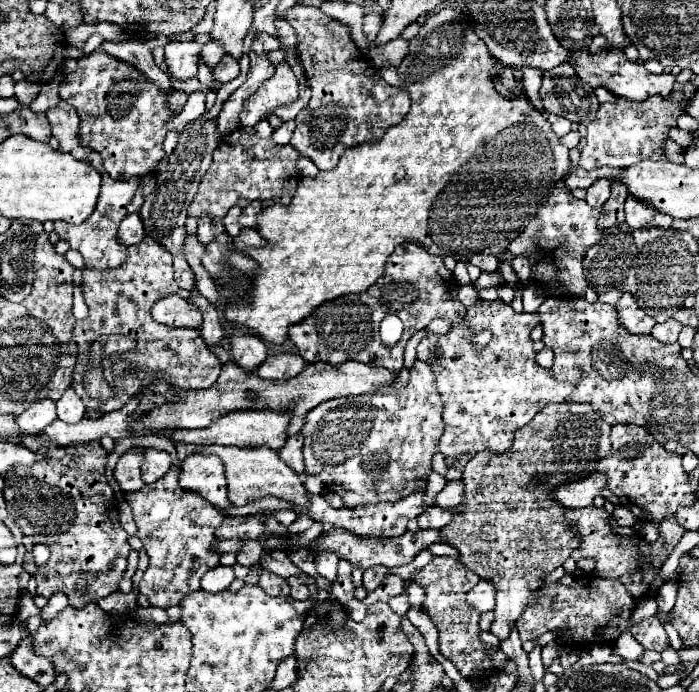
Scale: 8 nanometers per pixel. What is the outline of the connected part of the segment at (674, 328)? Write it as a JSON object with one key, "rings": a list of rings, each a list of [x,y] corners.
{"rings":[[[667,320],[663,324],[655,324],[653,330],[651,330],[651,336],[655,336],[657,340],[665,342],[665,344],[673,344],[681,332],[681,324],[675,322],[675,320]]]}

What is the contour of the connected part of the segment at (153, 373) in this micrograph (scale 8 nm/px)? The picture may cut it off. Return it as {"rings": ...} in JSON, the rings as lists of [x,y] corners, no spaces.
{"rings":[[[145,236],[139,244],[129,248],[127,260],[119,268],[111,270],[83,270],[83,296],[89,306],[89,316],[75,324],[73,340],[79,346],[77,366],[85,368],[87,344],[103,334],[123,334],[131,336],[137,342],[137,350],[131,356],[137,372],[135,376],[143,386],[155,384],[161,376],[167,376],[167,384],[179,386],[183,390],[193,388],[211,388],[221,372],[221,362],[217,356],[203,344],[199,330],[195,328],[169,328],[157,324],[151,318],[151,306],[169,294],[179,292],[179,286],[173,278],[173,256],[171,252]]]}

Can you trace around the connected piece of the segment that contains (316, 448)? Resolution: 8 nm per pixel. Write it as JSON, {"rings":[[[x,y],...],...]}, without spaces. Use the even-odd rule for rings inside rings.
{"rings":[[[415,360],[411,366],[409,384],[401,390],[379,388],[379,392],[363,396],[347,396],[343,400],[327,400],[313,408],[305,416],[303,434],[303,456],[305,472],[317,474],[329,492],[341,496],[345,506],[377,504],[377,502],[397,502],[403,496],[415,492],[415,488],[427,486],[427,476],[431,472],[431,458],[439,452],[439,438],[443,434],[443,410],[441,394],[437,392],[433,370],[427,362]],[[373,402],[383,402],[383,408],[373,406]]]}

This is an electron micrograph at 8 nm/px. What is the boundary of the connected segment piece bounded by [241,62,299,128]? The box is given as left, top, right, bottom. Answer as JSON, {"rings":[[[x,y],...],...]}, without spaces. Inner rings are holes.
{"rings":[[[287,62],[277,64],[273,78],[263,82],[259,90],[245,102],[241,112],[241,124],[245,128],[255,126],[259,120],[265,118],[267,112],[291,104],[299,98],[299,84],[297,78]]]}

